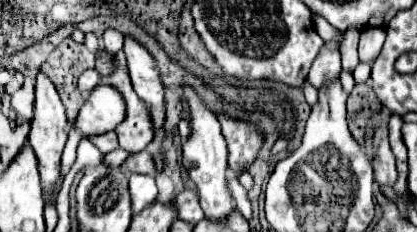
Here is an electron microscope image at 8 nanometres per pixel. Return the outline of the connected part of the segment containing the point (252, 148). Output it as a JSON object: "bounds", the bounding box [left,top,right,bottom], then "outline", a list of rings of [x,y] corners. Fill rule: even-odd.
{"bounds":[217,111,265,175],"outline":[[[217,111],[217,117],[221,121],[223,137],[229,147],[229,169],[235,175],[241,175],[257,159],[257,153],[263,147],[265,135],[253,123],[231,119],[221,111]]]}

